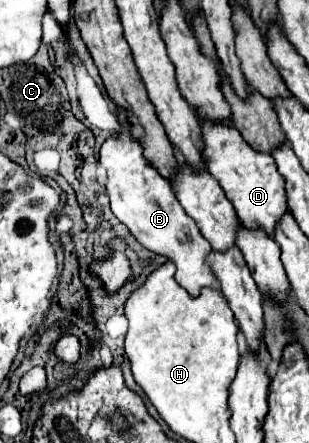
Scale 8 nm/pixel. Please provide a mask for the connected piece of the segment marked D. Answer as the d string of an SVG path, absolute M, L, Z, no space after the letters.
M200 119L202 129L202 161L208 173L220 183L226 197L232 201L238 219L248 227L262 227L268 235L272 235L276 221L288 209L286 193L284 193L284 179L276 171L274 159L268 153L260 153L258 149L250 147L240 131L232 125Z

